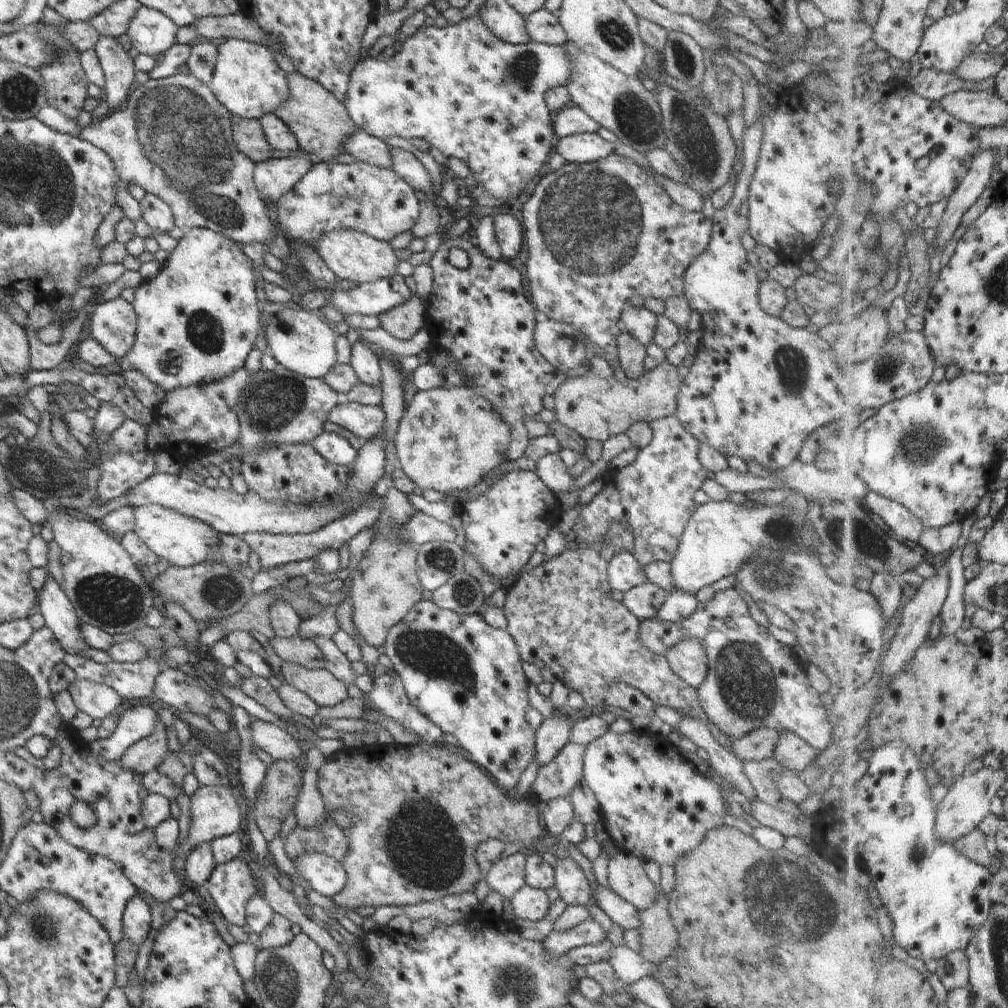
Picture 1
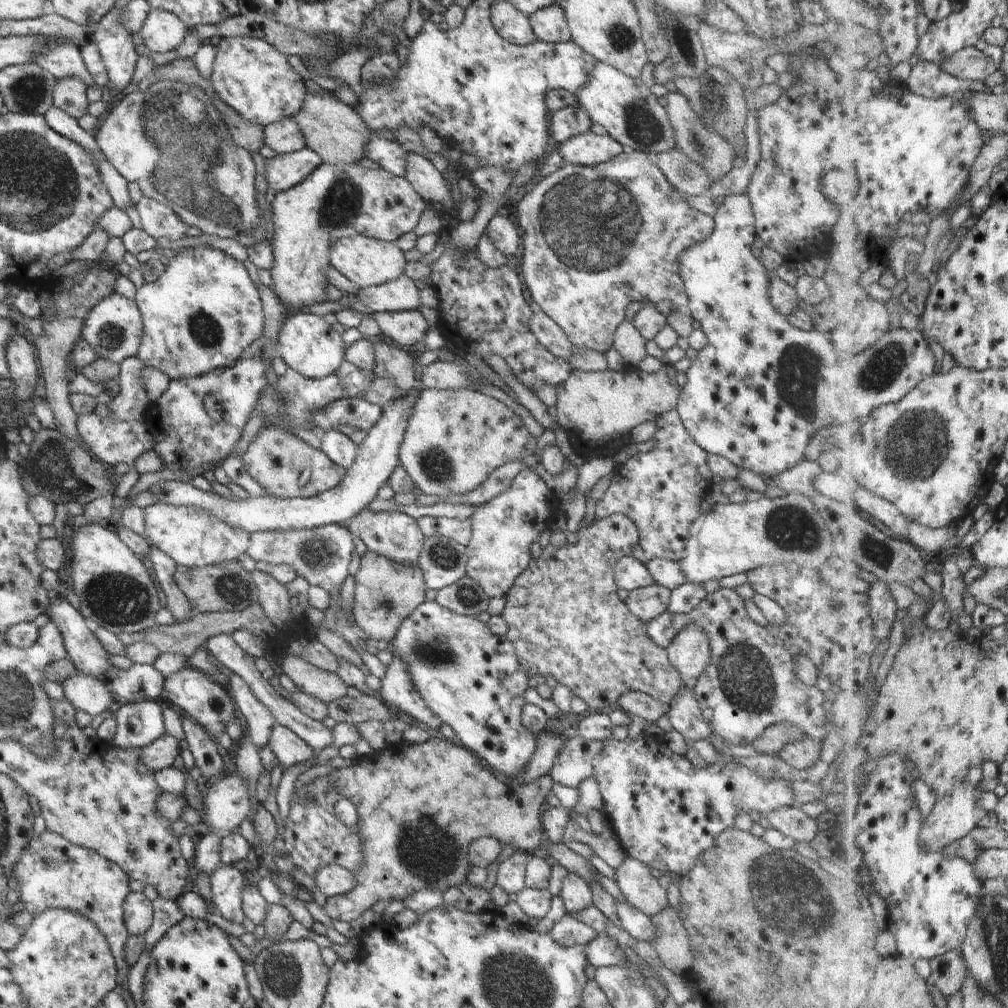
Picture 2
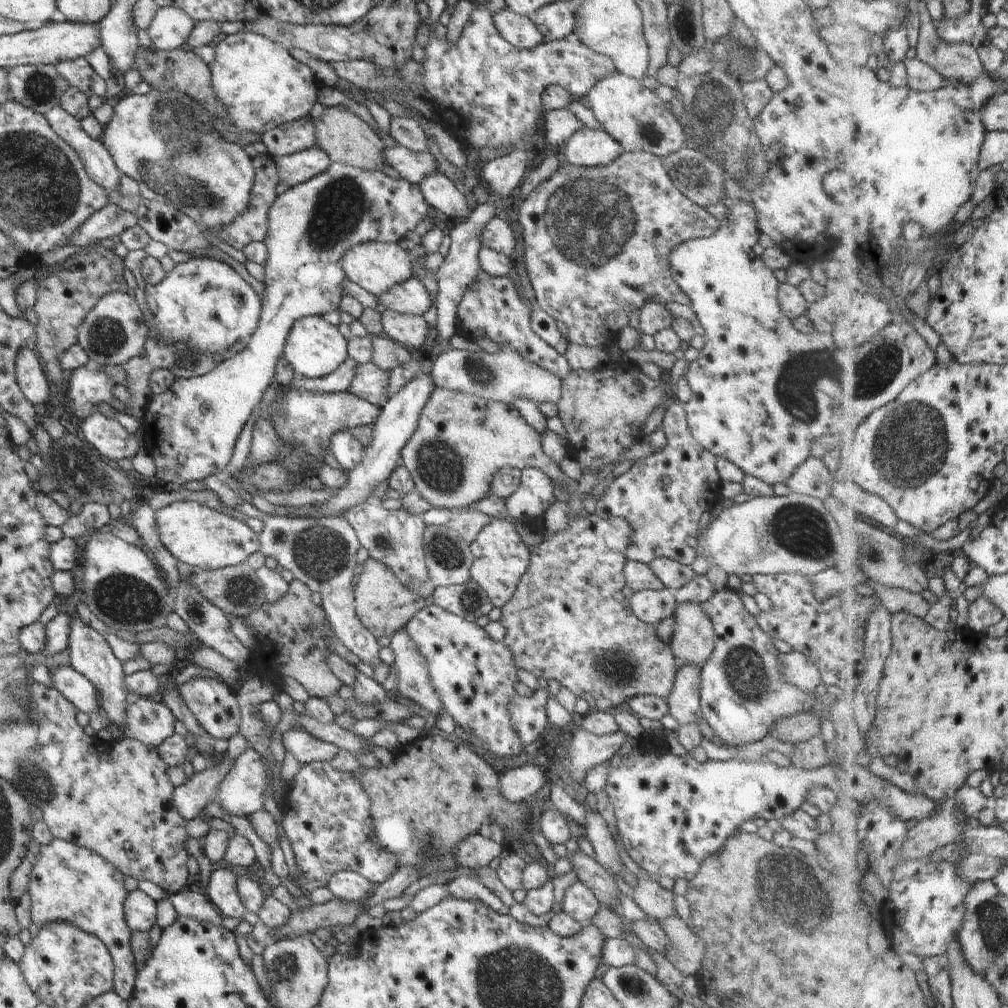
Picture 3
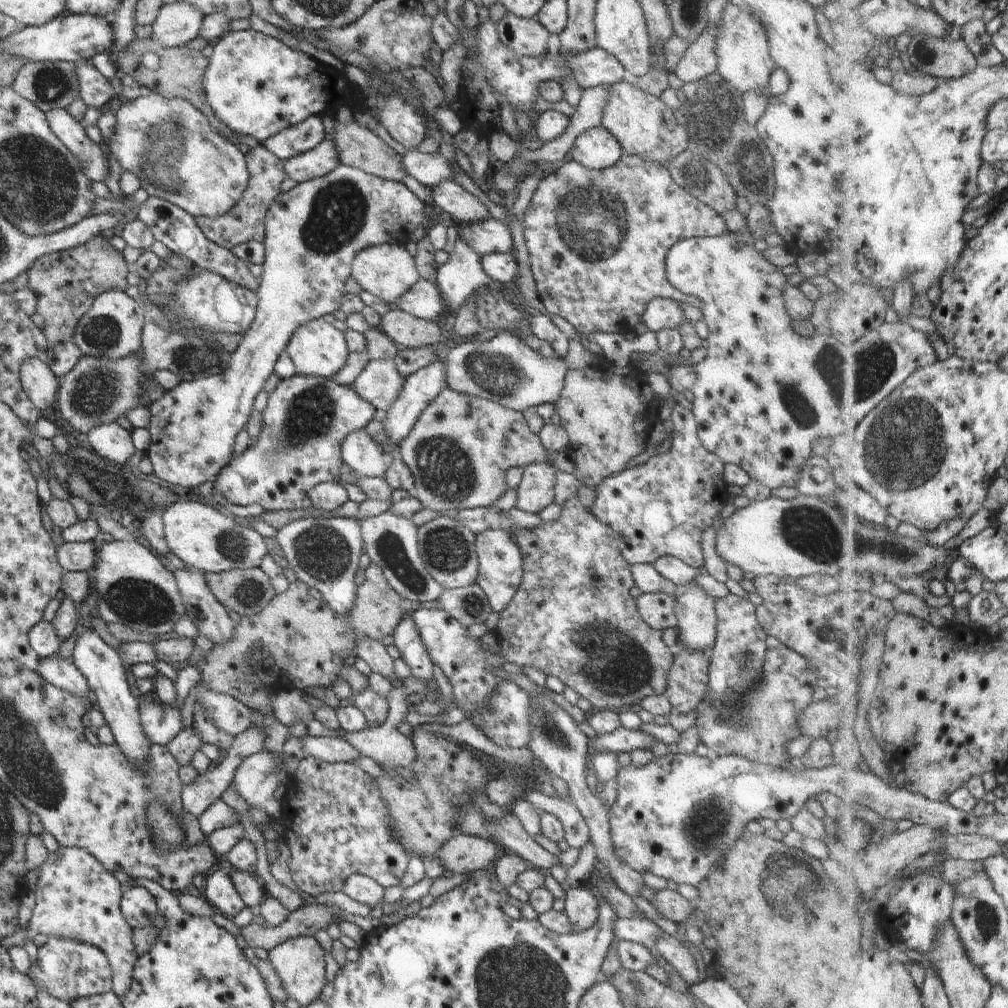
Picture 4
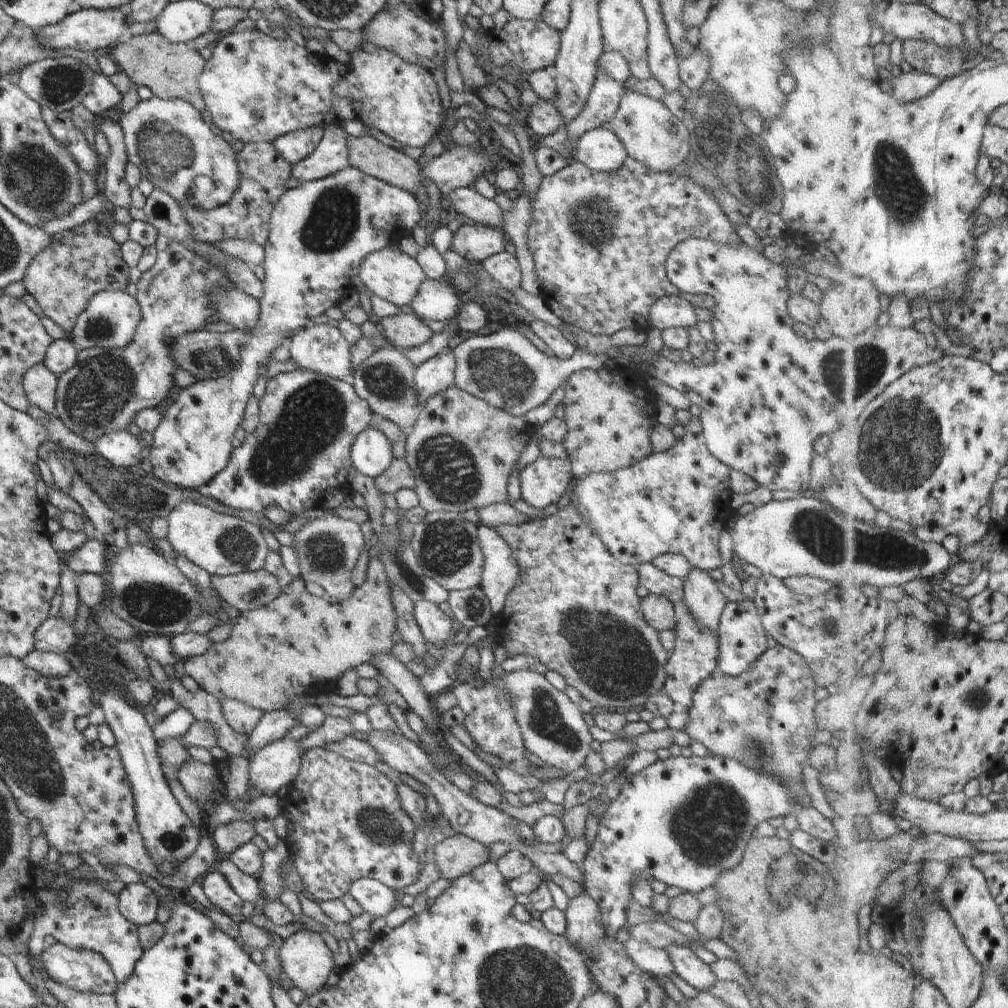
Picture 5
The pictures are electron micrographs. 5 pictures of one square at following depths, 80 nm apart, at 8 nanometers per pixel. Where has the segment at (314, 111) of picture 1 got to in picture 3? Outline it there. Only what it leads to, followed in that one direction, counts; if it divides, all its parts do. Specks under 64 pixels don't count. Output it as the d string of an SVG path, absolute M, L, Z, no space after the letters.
M325 106L322 119L311 116L311 121L315 126L315 146L323 148L334 163L342 163L367 171L382 171L384 164L387 164L384 158L385 142L366 121L351 111Z

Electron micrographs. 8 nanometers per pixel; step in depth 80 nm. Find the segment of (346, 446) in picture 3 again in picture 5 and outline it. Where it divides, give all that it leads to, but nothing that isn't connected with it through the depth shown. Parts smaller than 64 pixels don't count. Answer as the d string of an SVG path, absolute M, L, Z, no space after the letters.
M376 427L364 430L351 444L352 465L372 479L381 476L395 458L390 440Z

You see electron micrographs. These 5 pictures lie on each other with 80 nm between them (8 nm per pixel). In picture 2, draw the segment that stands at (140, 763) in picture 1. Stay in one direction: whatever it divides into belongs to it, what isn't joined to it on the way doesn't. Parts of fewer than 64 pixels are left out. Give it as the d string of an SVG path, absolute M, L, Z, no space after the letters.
M166 734L159 737L149 745L141 748L143 763L153 771L161 771L162 769L172 767L176 756L183 749L183 742L179 741L172 735Z

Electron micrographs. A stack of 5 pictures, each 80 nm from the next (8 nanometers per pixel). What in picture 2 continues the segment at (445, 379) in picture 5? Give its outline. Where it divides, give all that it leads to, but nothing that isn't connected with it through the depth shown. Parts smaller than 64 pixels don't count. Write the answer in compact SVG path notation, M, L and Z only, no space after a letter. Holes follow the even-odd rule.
M412 394L395 397L383 409L375 425L367 432L365 439L357 445L357 457L347 469L342 482L333 489L313 497L290 497L287 499L250 497L234 501L222 495L204 492L183 481L160 482L148 491L156 494L160 503L167 505L190 505L206 510L225 523L243 528L250 534L256 531L283 531L286 529L313 529L332 523L345 523L378 496L378 490L387 482L394 469L400 464L399 448L402 444L408 419L413 413L416 396ZM412 400L412 402L410 402Z

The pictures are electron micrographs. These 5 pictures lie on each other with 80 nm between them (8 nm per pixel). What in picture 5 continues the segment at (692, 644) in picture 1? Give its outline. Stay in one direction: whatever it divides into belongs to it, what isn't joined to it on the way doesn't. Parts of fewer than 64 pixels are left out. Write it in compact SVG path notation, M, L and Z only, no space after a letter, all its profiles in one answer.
M692 567L683 582L682 609L701 627L707 627L716 633L723 609L729 601L717 588L708 571Z

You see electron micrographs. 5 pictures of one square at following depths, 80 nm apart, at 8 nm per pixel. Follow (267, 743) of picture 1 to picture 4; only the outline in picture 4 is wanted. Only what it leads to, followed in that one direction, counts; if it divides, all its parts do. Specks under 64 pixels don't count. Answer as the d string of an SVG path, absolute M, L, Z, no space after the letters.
M310 735L304 739L303 745L304 755L312 755L329 763L340 761L350 763L361 756L358 749L355 749L350 743L347 743L347 740L338 736L313 737Z

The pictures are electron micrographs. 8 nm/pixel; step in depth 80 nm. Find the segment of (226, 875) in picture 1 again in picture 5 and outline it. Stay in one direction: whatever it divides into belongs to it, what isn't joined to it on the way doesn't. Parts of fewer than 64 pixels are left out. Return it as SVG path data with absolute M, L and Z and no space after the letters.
M220 872L205 874L200 884L204 894L216 909L233 919L241 919L243 901L234 893Z

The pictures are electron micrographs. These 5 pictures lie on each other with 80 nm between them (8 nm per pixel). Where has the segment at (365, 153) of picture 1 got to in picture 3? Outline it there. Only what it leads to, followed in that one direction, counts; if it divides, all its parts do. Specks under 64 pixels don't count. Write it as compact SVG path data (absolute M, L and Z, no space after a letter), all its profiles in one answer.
M400 145L395 148L385 146L384 158L388 165L400 173L402 179L415 185L420 185L427 176L439 172L439 164L430 151L414 152Z

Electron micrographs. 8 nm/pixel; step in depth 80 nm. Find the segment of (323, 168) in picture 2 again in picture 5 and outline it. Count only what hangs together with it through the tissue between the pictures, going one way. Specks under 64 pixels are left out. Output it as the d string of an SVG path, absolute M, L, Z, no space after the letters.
M352 166L342 169L340 172L334 173L324 179L319 179L313 182L306 181L305 183L300 184L297 188L284 192L284 195L278 200L278 203L272 210L269 223L268 241L263 247L263 250L265 251L265 258L262 266L264 267L266 278L263 281L263 298L262 301L259 302L261 309L259 322L254 329L249 330L251 332L251 338L243 345L241 358L236 368L224 377L198 380L193 386L178 390L179 394L176 396L174 403L170 404L170 406L166 406L166 410L161 413L162 421L158 424L157 429L152 432L154 442L152 442L152 452L148 458L154 467L152 472L153 476L161 482L167 483L168 485L173 485L174 487L179 487L180 489L194 489L202 486L203 484L207 484L210 480L214 479L214 476L218 475L218 472L221 472L224 468L226 468L226 464L228 464L230 457L230 452L232 452L234 448L234 434L243 422L243 415L248 400L254 395L253 387L258 379L259 369L263 365L266 365L268 368L268 363L271 361L273 351L278 346L286 344L286 340L288 340L287 335L289 333L294 334L294 332L298 331L300 328L306 327L310 324L309 321L311 318L325 314L328 309L338 307L338 304L340 304L344 298L348 298L350 291L354 289L351 282L352 278L358 275L359 265L361 264L361 261L368 256L368 254L393 246L401 237L410 236L413 229L417 225L423 224L424 219L424 206L417 201L415 195L405 192L400 188L394 187L393 185L387 184L382 180L373 178L373 176L370 176L369 174L366 174L365 172L362 172Z

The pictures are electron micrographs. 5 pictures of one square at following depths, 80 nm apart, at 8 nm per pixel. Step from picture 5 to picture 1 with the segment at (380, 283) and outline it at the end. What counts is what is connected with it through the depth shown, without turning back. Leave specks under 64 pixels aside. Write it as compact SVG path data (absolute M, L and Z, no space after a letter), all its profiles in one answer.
M335 229L322 234L314 246L314 252L320 255L326 268L330 268L330 272L340 280L350 280L360 285L397 275L400 261L392 246L365 233L351 229Z

